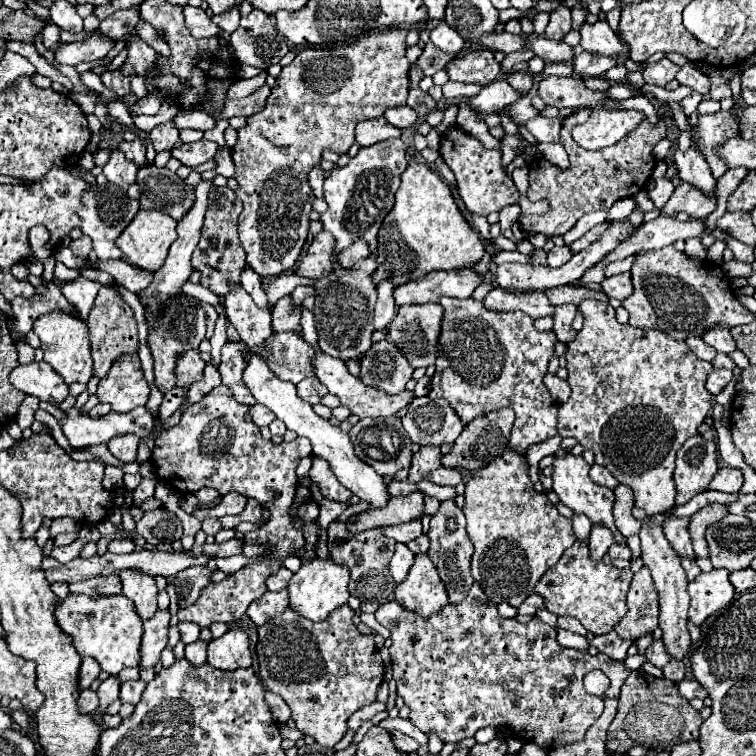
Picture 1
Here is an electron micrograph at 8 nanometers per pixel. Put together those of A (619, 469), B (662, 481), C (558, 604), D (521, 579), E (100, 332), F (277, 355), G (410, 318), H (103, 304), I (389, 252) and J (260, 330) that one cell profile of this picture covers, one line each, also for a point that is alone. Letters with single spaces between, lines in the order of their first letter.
A B
C
D
E H
F
G
I
J

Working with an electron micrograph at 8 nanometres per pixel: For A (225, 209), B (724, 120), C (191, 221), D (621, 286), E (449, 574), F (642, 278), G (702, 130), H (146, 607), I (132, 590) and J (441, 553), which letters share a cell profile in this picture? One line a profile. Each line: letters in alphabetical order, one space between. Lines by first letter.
A
B G
C
D
E J
F
H I

